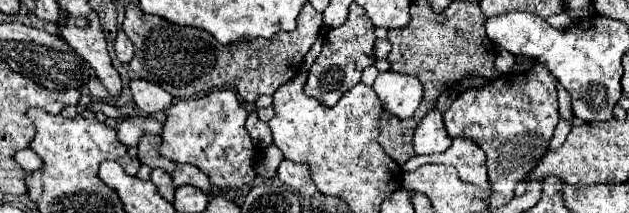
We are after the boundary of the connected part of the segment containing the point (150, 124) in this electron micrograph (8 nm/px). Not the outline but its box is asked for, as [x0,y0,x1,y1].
[118,117,162,147]

